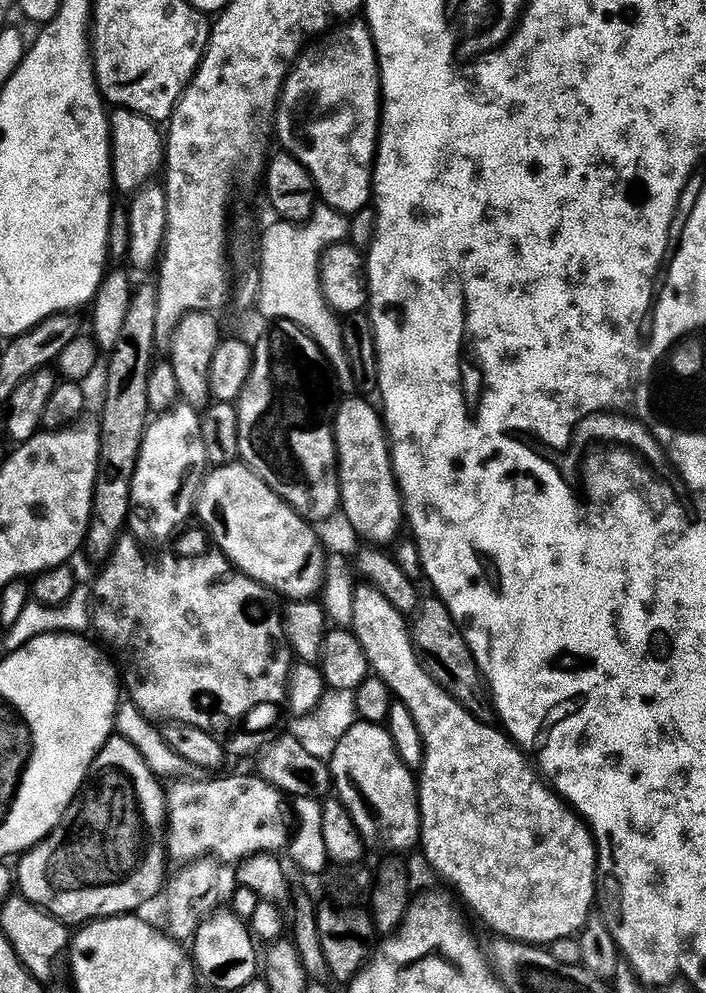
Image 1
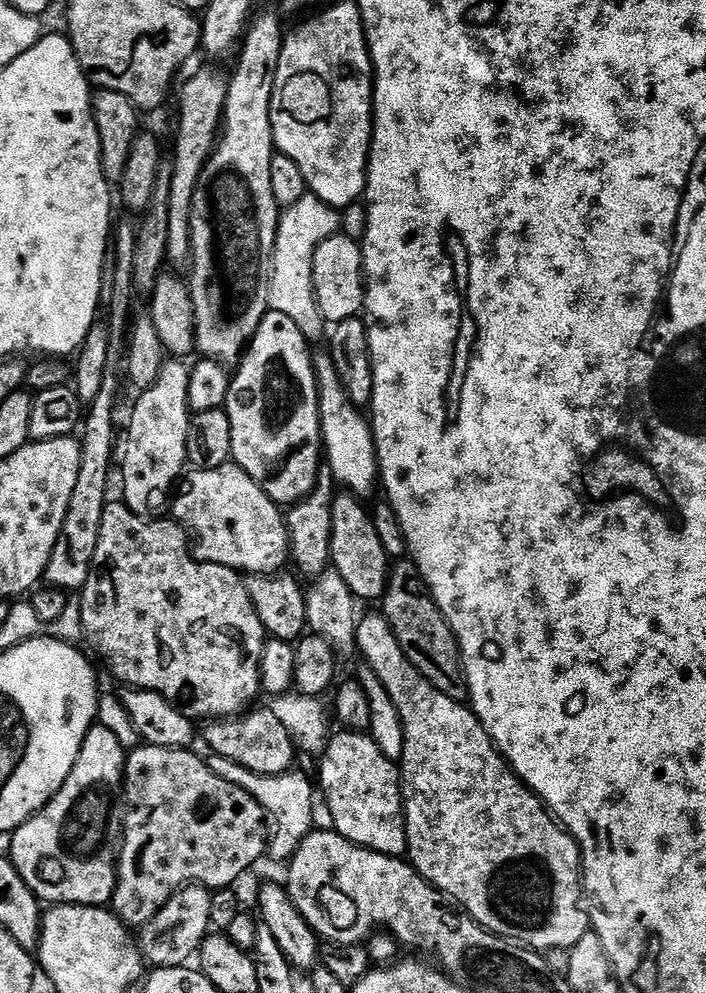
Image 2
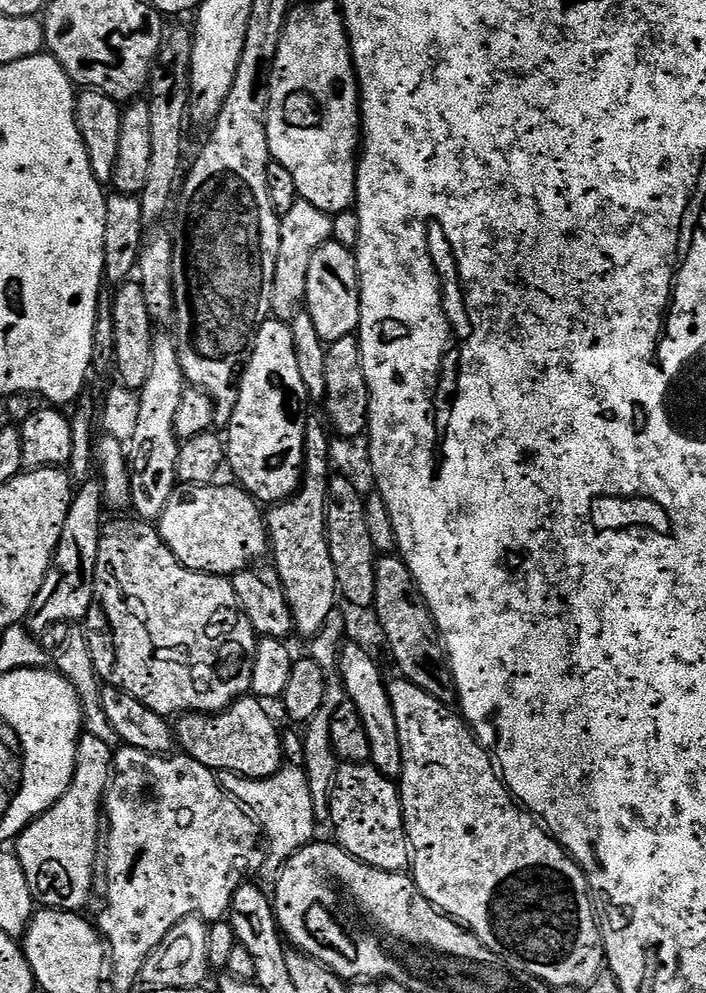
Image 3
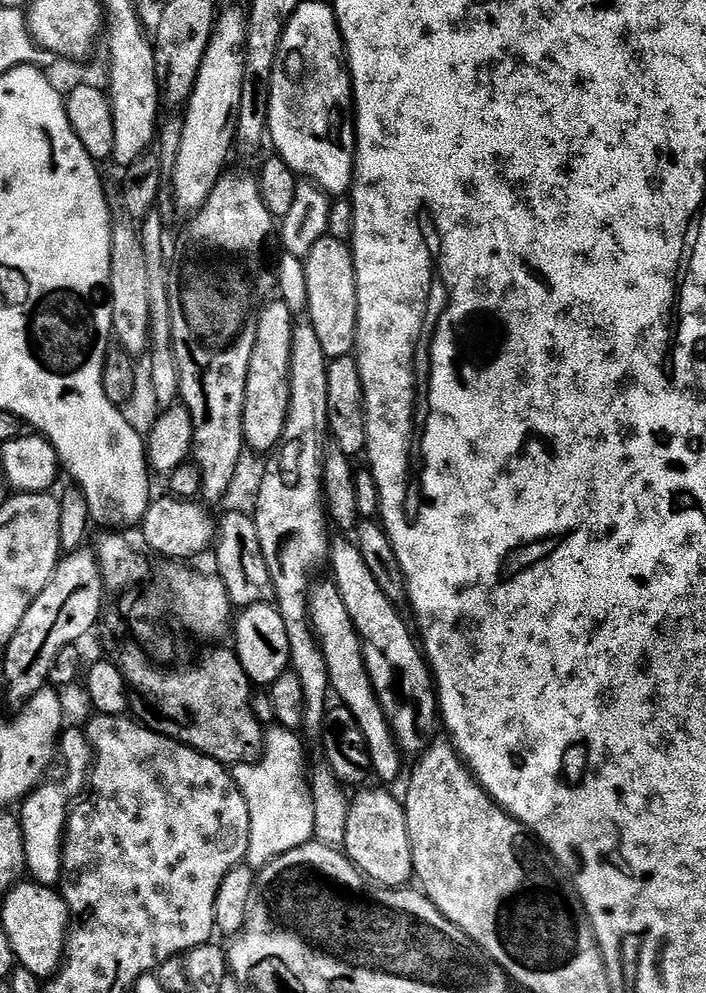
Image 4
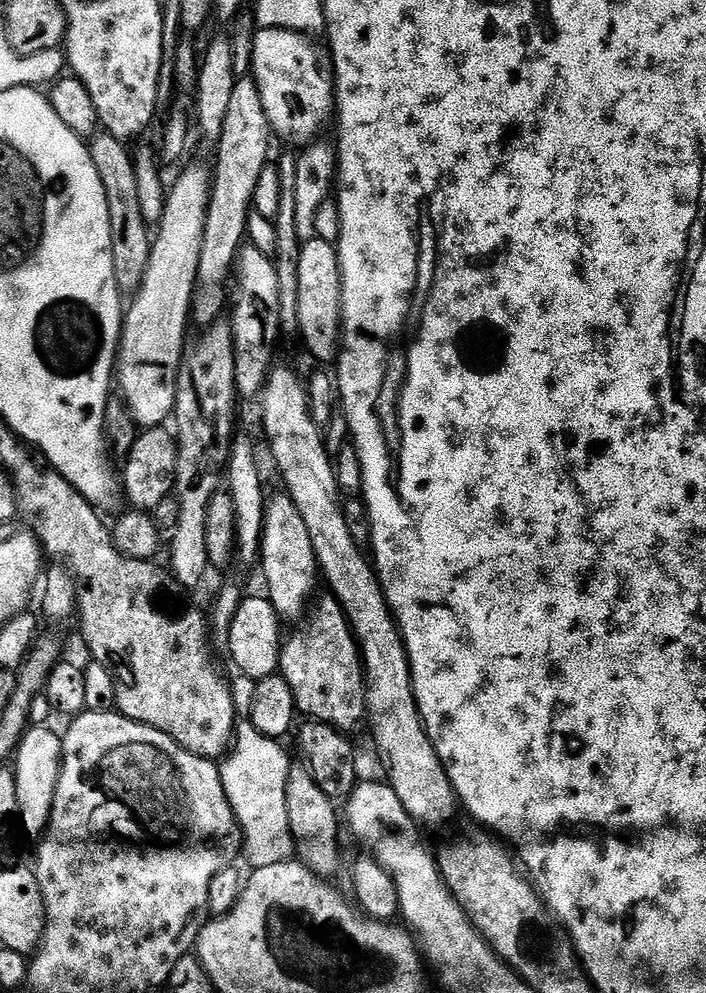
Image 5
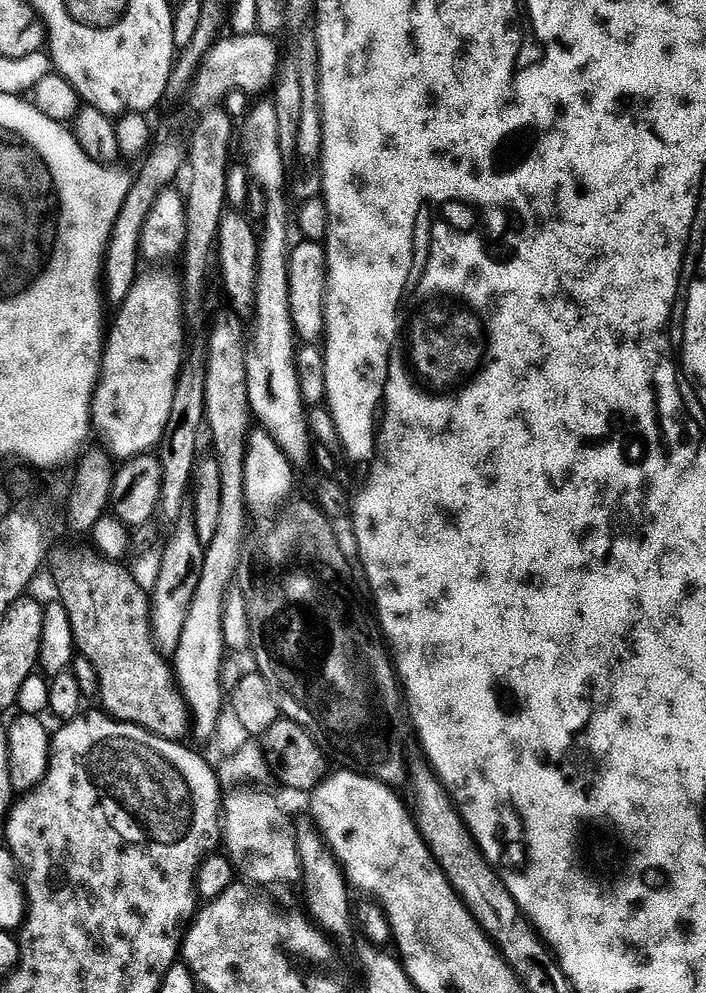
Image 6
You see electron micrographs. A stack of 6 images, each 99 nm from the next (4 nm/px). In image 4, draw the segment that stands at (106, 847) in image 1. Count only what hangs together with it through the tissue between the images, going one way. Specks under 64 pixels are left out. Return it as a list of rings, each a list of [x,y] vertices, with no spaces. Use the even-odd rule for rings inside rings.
[[[65,727],[58,741],[58,756],[64,759],[68,767],[68,777],[64,784],[44,782],[28,793],[23,801],[24,809],[18,812],[20,828],[24,832],[26,850],[26,872],[35,883],[49,886],[59,885],[64,870],[64,829],[68,826],[68,814],[72,798],[85,791],[90,780],[94,763],[94,753],[83,727]],[[69,803],[69,804],[68,804]]]

